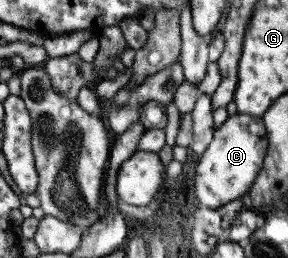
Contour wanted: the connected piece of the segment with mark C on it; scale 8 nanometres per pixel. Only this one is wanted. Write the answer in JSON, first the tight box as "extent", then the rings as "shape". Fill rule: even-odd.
{"extent":[194,113,267,209],"shape":[[[246,113],[229,116],[212,134],[205,152],[194,167],[194,195],[199,206],[216,209],[233,199],[244,197],[261,168],[267,146],[267,135],[260,117]]]}

